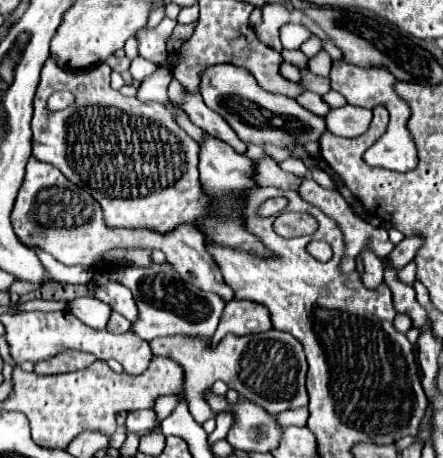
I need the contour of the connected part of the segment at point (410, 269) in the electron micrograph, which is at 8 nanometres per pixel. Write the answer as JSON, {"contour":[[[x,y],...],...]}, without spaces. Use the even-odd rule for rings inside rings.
{"contour":[[[411,261],[411,263],[407,263],[403,269],[399,269],[399,271],[397,271],[397,279],[399,279],[401,283],[411,285],[411,283],[415,281],[415,263]]]}

